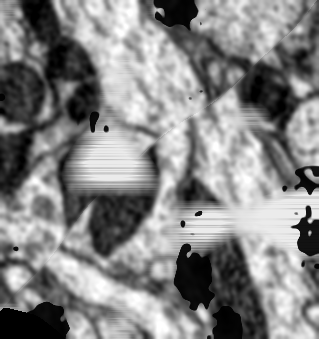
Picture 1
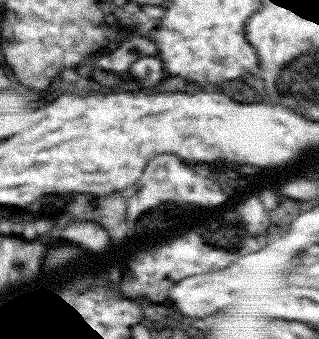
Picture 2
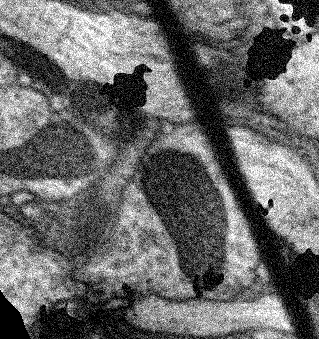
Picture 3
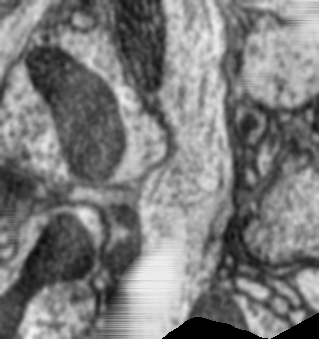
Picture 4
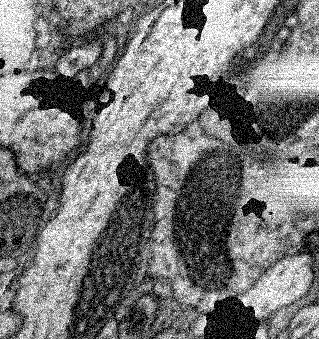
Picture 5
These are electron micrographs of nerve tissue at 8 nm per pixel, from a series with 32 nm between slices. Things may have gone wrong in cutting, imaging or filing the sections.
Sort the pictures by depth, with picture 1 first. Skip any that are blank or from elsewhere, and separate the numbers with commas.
1, 3, 4, 2, 5

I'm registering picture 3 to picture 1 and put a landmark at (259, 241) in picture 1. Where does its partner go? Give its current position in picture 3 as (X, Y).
(293, 216)

